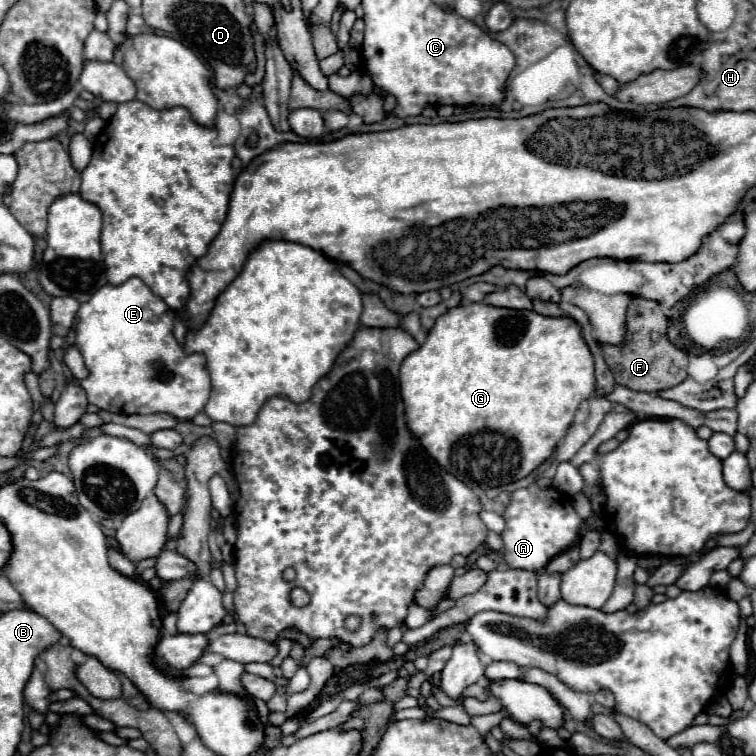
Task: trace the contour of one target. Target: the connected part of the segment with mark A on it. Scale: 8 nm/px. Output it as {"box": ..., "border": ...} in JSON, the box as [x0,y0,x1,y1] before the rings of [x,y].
{"box":[496,485,582,573],"border":[[[528,485],[510,493],[510,503],[502,513],[506,527],[500,533],[502,551],[496,553],[508,563],[512,569],[526,569],[540,573],[546,569],[552,557],[560,555],[564,549],[570,549],[580,541],[582,519],[572,507],[572,497],[554,489],[554,487],[538,487]]]}

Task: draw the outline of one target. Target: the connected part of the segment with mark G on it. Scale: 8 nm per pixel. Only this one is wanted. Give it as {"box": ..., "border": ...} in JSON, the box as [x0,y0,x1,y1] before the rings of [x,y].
{"box":[400,301,594,489],"border":[[[484,301],[480,303],[470,303],[470,305],[458,305],[444,313],[442,317],[436,319],[436,325],[428,333],[424,345],[416,351],[410,353],[400,367],[400,393],[406,405],[406,421],[410,431],[420,439],[422,447],[452,475],[460,475],[460,481],[468,483],[472,489],[488,489],[488,487],[500,487],[512,481],[518,481],[532,473],[540,463],[544,463],[552,451],[556,449],[556,443],[566,435],[574,413],[582,401],[586,401],[594,393],[594,359],[592,353],[582,337],[580,325],[572,317],[544,317],[536,311],[524,311],[524,309],[504,309],[504,307],[494,307]]]}

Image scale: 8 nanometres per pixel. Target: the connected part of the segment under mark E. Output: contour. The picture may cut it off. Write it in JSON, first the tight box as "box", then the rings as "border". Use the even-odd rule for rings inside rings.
{"box":[74,277,210,421],"border":[[[132,277],[116,287],[104,285],[86,303],[82,303],[74,331],[76,345],[88,369],[88,377],[78,381],[78,385],[86,391],[88,403],[110,413],[168,413],[178,421],[192,421],[194,415],[204,409],[210,397],[210,377],[204,355],[184,355],[184,349],[174,339],[174,317],[176,313],[138,277]]]}

